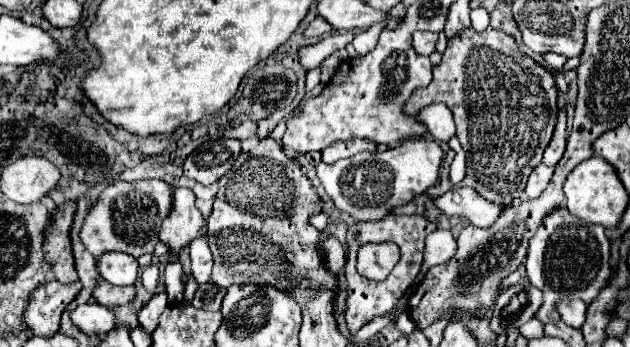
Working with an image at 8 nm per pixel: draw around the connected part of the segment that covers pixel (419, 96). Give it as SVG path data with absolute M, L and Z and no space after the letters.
M469 27L461 35L449 39L441 65L433 67L433 81L423 89L413 91L413 95L403 105L403 113L415 115L425 105L439 101L451 109L453 121L457 125L457 137L467 155L467 173L461 183L473 187L487 201L509 207L523 195L529 173L541 163L543 149L547 147L547 141L551 141L557 117L555 77L535 59L525 55L511 35L493 27L487 27L481 33Z

